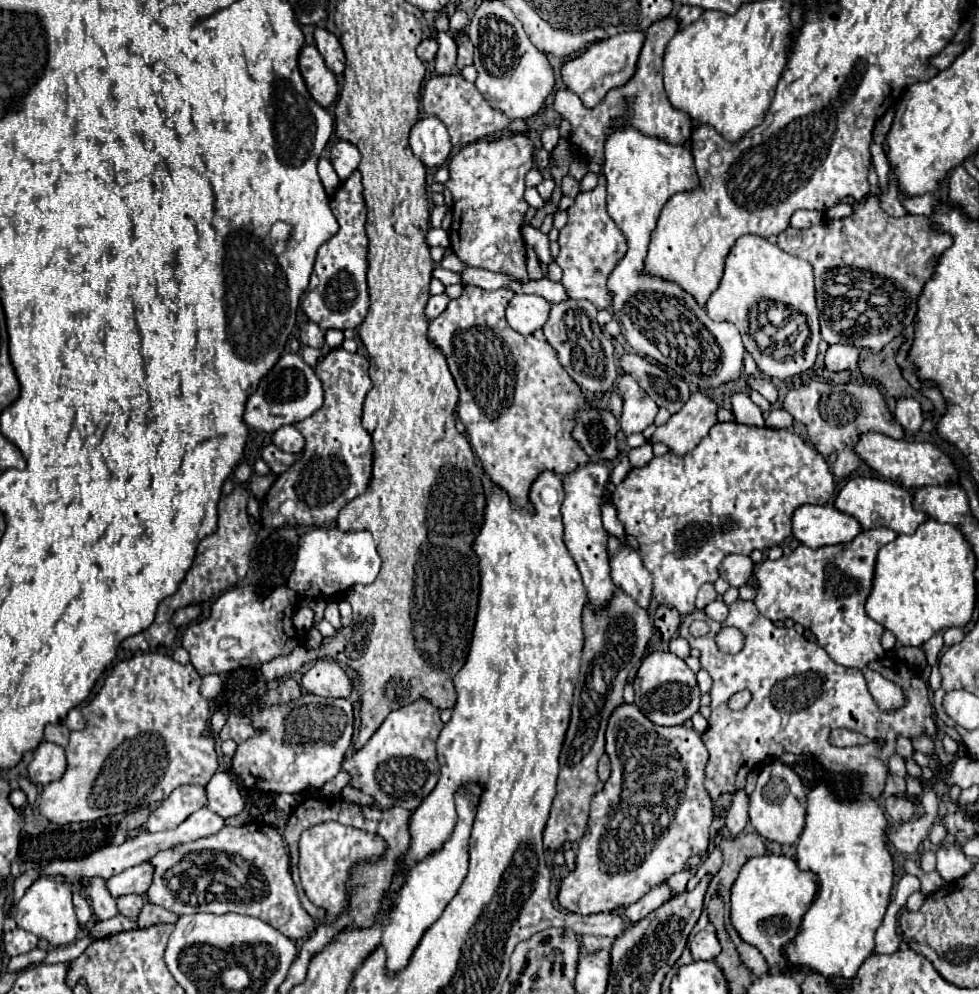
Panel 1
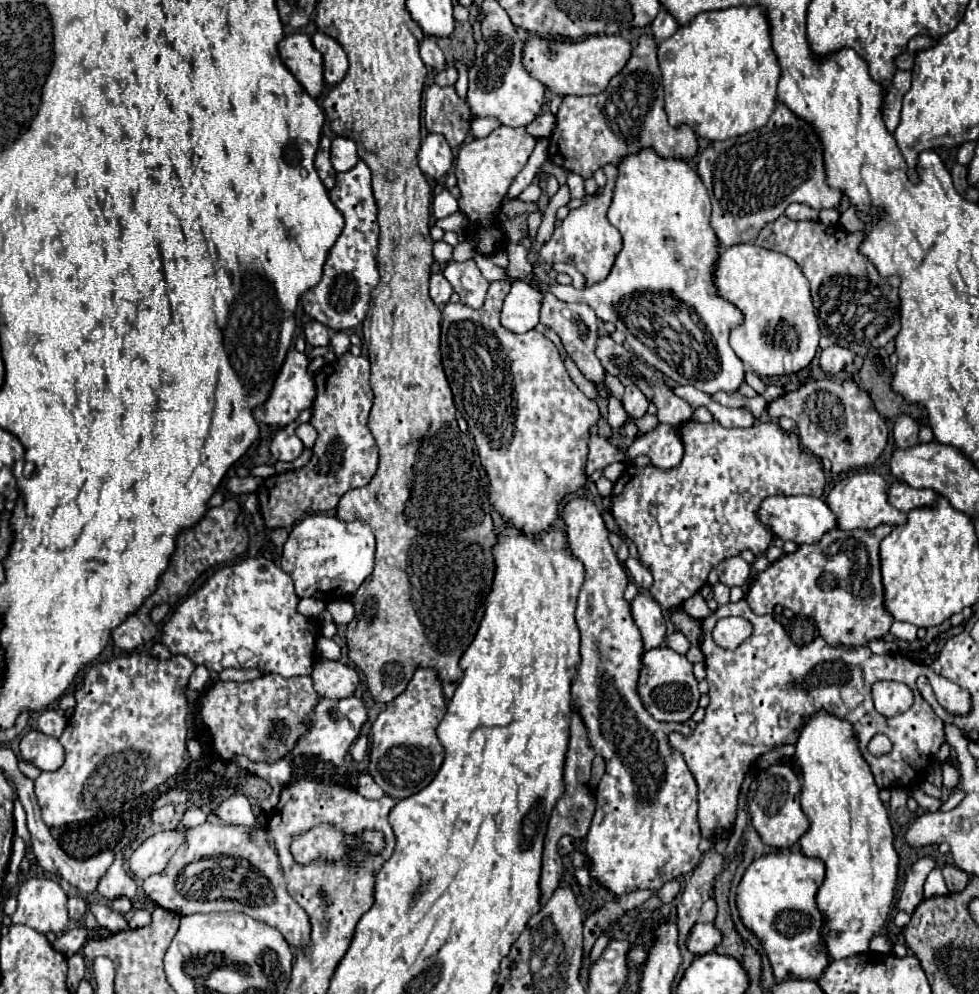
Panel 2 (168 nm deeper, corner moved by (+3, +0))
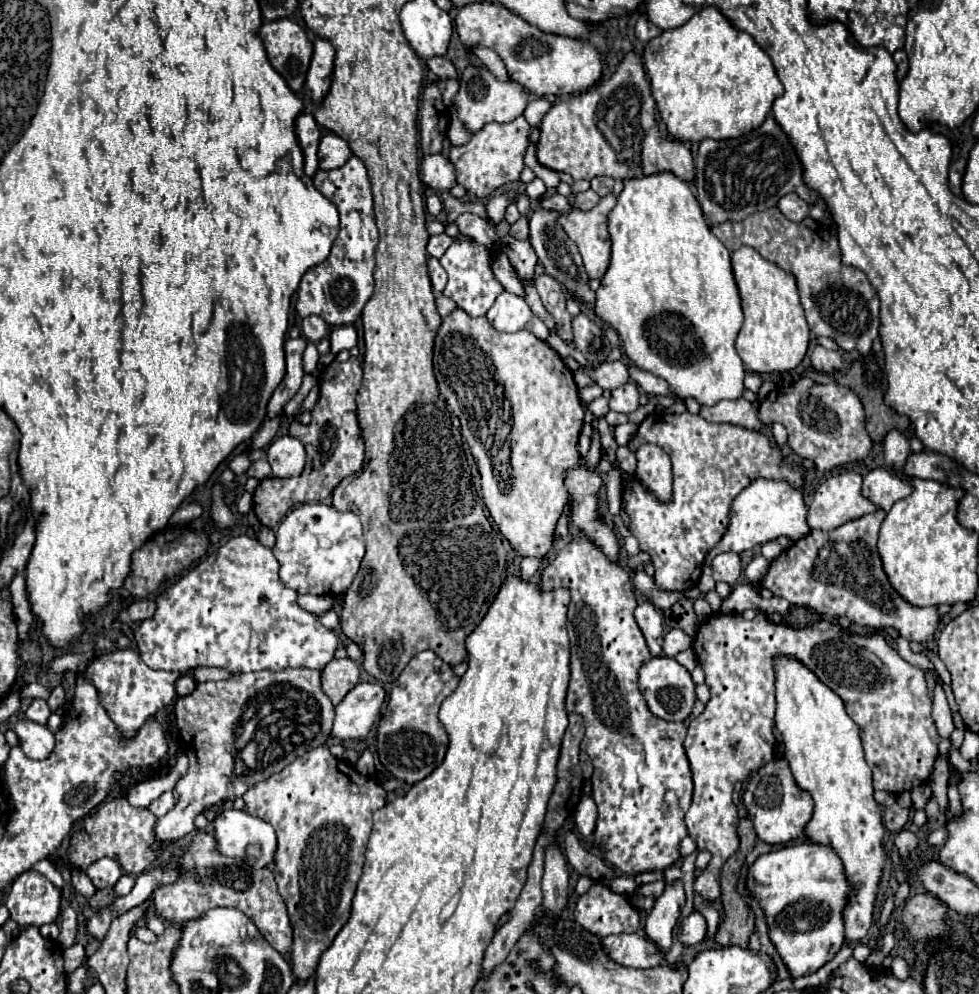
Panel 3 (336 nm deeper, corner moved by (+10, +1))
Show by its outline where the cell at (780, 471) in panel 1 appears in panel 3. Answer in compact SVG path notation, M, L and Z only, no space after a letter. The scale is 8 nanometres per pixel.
M654 412L650 416L646 416L644 422L638 426L638 432L628 442L628 450L638 448L640 444L646 444L646 442L660 446L670 456L670 460L674 464L674 500L670 504L662 504L638 480L630 480L624 486L624 504L626 504L626 512L630 514L630 520L632 520L630 532L634 532L634 536L638 538L640 550L650 552L652 564L656 568L656 574L654 574L656 586L664 588L664 590L686 592L698 584L700 566L702 566L708 550L714 544L718 544L718 540L722 538L722 532L726 532L730 500L742 488L746 488L746 484L750 484L752 480L756 480L760 476L786 480L792 486L802 486L802 482L804 482L802 474L794 472L790 466L786 466L782 462L782 452L776 446L772 446L770 440L762 432L748 430L748 428L734 426L734 424L706 422L700 414L690 414L690 412L656 414Z

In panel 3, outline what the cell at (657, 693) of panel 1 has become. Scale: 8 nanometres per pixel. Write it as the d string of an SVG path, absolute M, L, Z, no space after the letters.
M658 656L658 658L650 658L648 662L644 662L640 668L638 686L654 716L664 718L664 720L684 722L692 714L692 706L696 702L696 684L692 682L690 672L682 664L678 664L674 658Z

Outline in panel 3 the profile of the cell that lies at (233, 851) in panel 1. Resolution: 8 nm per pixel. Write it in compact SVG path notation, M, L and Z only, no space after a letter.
M198 832L192 838L192 842L184 848L184 854L178 858L178 866L182 868L180 878L174 884L162 886L154 892L156 916L176 926L184 926L190 920L202 918L212 908L238 908L256 924L272 948L276 948L280 954L292 950L292 926L286 904L278 894L272 870L256 870L244 860L218 856L218 850L214 848L214 834L210 832Z

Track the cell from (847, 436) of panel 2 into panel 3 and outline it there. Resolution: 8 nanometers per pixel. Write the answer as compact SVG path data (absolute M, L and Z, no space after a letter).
M802 378L788 388L770 392L760 404L758 416L768 426L780 422L788 430L790 448L798 456L814 462L816 470L822 472L862 460L872 450L872 440L866 434L862 402L848 386L816 384L810 378Z

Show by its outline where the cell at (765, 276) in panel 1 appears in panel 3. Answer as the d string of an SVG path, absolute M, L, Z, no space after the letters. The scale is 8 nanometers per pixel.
M742 246L732 254L732 270L742 298L744 324L736 350L750 372L786 372L796 368L808 350L808 324L798 300L794 276L764 260L754 248Z

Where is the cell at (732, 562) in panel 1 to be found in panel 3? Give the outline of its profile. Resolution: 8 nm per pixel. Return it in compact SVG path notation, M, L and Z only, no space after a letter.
M724 552L724 554L718 554L712 562L712 572L714 572L714 580L718 582L726 582L726 584L734 584L740 576L740 570L742 570L742 562L740 562L740 556L734 554L734 552Z

